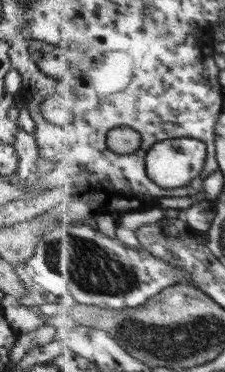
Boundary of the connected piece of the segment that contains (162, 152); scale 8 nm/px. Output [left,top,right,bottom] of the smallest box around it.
[148,138,207,188]

